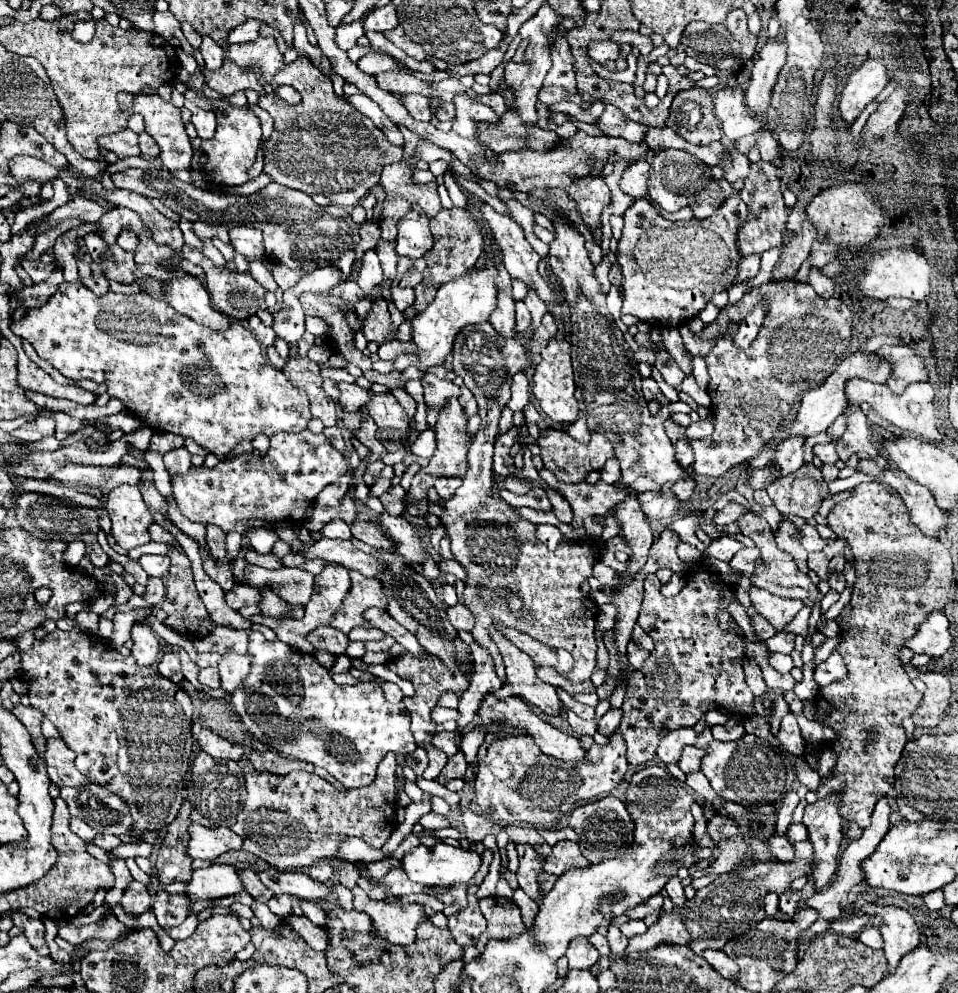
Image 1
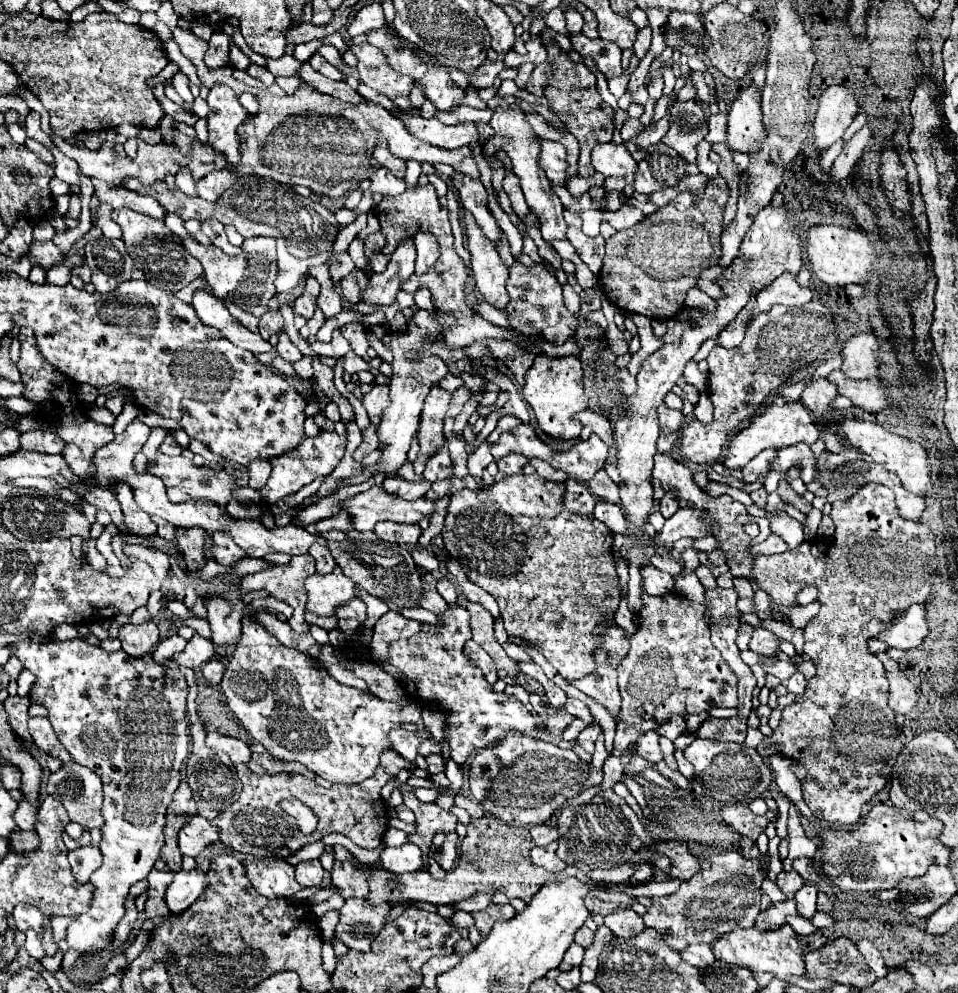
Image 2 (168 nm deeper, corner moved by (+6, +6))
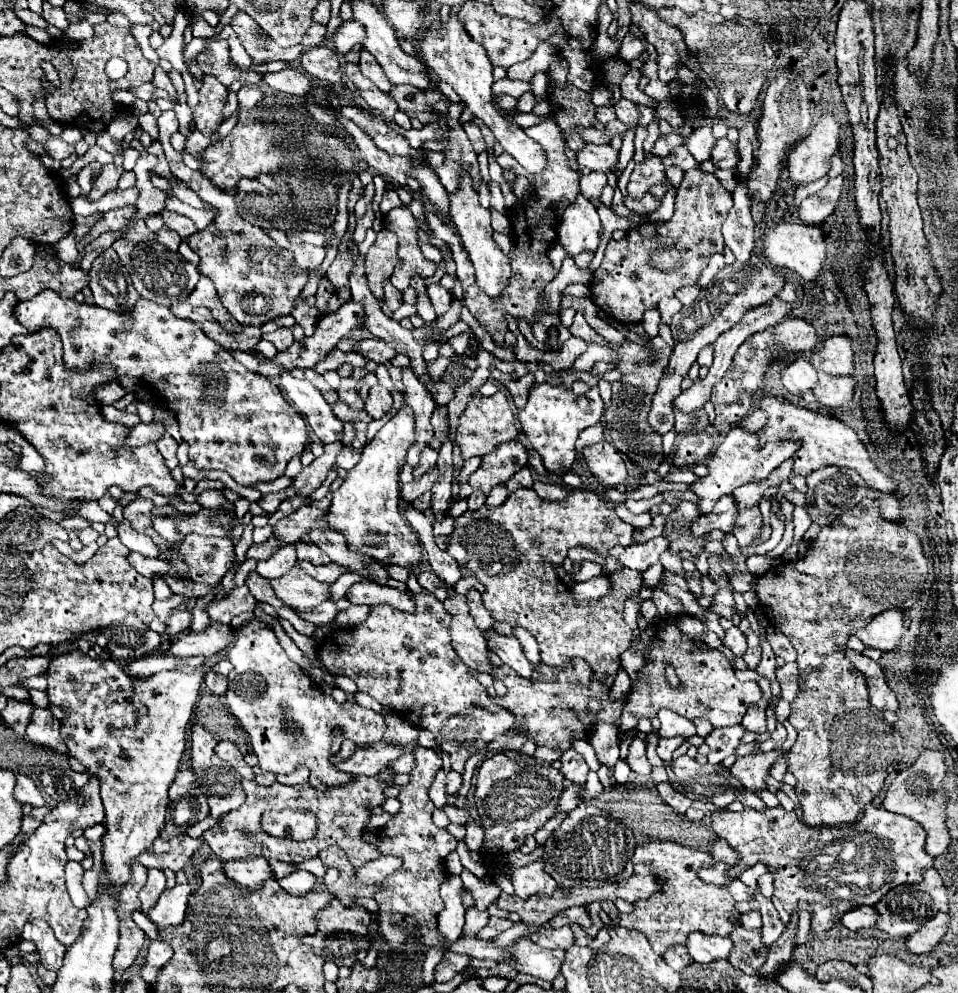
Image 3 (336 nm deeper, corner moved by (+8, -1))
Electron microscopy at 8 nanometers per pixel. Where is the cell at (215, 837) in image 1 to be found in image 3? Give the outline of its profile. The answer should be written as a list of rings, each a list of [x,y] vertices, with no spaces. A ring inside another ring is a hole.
[[[178,834],[172,840],[154,840],[154,844],[142,852],[142,856],[138,856],[138,862],[146,868],[158,868],[158,870],[166,870],[170,868],[172,872],[178,872],[184,868],[184,864],[188,862],[188,858],[200,848],[202,838],[190,838],[188,834]]]

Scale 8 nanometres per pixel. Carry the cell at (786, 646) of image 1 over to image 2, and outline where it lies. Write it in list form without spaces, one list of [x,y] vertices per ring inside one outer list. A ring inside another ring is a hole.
[[[756,629],[750,639],[750,649],[758,651],[762,655],[776,655],[780,651],[780,643],[782,643],[782,639],[778,635],[774,635],[772,631]]]

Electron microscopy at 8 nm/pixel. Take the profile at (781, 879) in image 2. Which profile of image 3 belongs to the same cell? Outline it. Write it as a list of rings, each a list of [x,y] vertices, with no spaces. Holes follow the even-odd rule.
[[[782,806],[766,810],[744,808],[736,814],[720,810],[710,818],[714,832],[738,854],[738,862],[726,870],[726,876],[736,880],[758,862],[766,864],[770,872],[774,872],[774,896],[788,914],[792,914],[800,902],[810,904],[816,934],[834,928],[848,910],[874,906],[890,888],[916,884],[934,860],[924,852],[926,830],[922,830],[918,822],[876,806],[870,806],[870,812],[864,810],[860,820],[842,828],[812,828],[800,822],[796,812],[784,812]],[[864,844],[878,846],[874,852],[864,854]]]

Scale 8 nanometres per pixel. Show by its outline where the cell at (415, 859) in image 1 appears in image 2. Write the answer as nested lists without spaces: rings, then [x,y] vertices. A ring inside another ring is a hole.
[[[404,843],[400,847],[384,847],[380,861],[394,875],[416,873],[416,871],[424,869],[422,851],[414,843]]]

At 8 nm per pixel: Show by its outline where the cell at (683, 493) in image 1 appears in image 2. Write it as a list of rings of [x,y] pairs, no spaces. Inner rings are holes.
[[[666,493],[662,499],[660,499],[660,513],[664,515],[664,517],[672,517],[676,511],[678,511],[678,503],[676,503],[676,499],[672,499],[672,495],[670,493]]]

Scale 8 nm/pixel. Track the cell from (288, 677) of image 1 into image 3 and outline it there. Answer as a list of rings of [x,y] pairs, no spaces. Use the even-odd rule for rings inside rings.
[[[260,620],[244,624],[228,648],[228,660],[234,664],[234,670],[228,676],[230,684],[224,698],[230,712],[248,732],[262,770],[288,774],[294,772],[298,764],[306,764],[326,786],[348,784],[352,778],[334,770],[334,764],[330,762],[330,742],[334,730],[342,728],[344,738],[354,742],[382,740],[386,730],[384,718],[358,704],[346,702],[340,706],[332,696],[326,696],[314,680],[286,656],[270,624]]]

